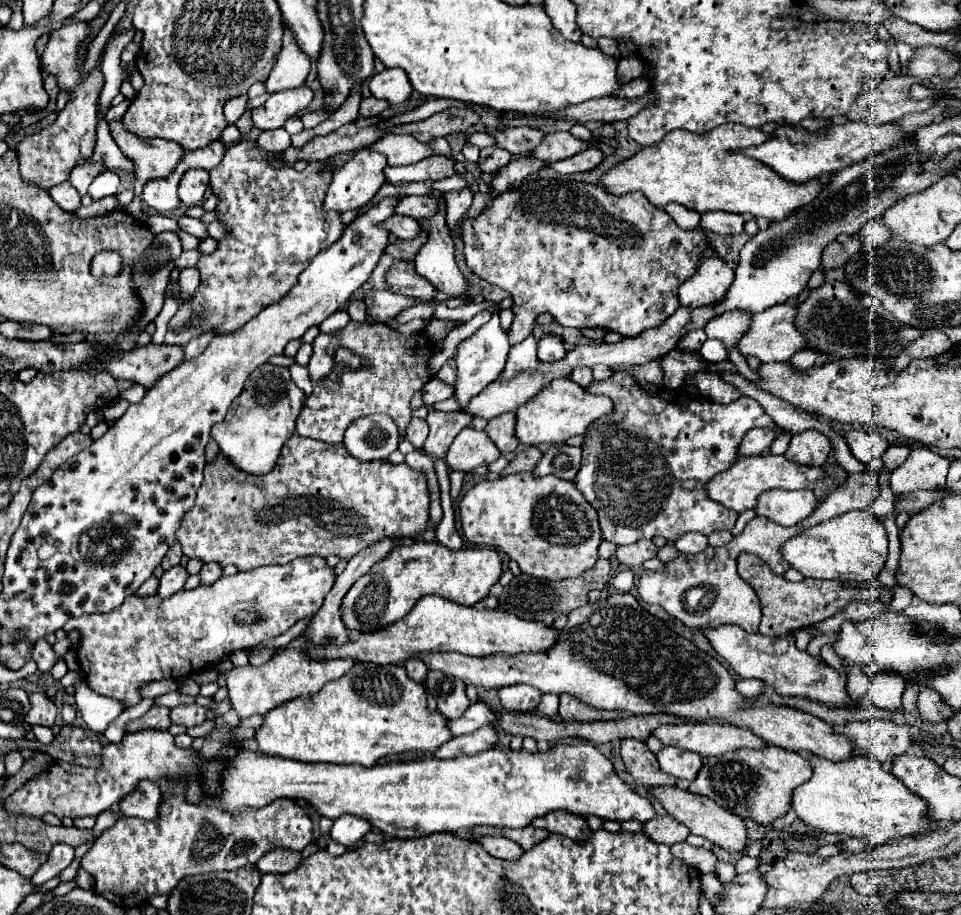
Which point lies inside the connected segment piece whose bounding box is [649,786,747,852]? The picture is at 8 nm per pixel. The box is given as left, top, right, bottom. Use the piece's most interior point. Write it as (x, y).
(702, 816)

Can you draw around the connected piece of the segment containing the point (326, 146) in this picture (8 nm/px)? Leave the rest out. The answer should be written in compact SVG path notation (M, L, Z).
M345 124L327 136L311 138L303 148L289 146L287 150L283 150L275 158L271 158L269 164L273 168L283 168L283 166L293 168L297 160L307 160L307 162L327 160L335 154L343 154L343 152L351 152L351 150L369 146L375 140L379 140L383 134L385 134L385 130L377 130L375 126L357 128L355 124Z

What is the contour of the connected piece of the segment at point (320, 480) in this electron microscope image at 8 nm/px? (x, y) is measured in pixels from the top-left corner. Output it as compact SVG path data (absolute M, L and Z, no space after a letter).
M295 432L295 436L291 436L291 440L287 440L287 444L283 446L279 464L275 466L275 472L269 472L265 476L251 476L245 474L243 470L235 468L223 454L217 456L217 460L213 464L205 466L205 474L203 474L203 482L197 490L197 500L195 506L183 516L181 520L181 528L177 530L175 538L183 548L183 554L189 558L201 558L205 564L207 562L219 562L221 566L227 564L235 564L239 570L255 570L261 566L283 566L293 562L299 556L337 556L339 560L351 560L353 556L357 556L359 552L363 552L363 548L369 548L385 538L417 538L421 534L425 534L427 530L427 522L429 522L429 502L431 502L431 494L429 494L429 482L427 476L421 470L413 470L407 464L387 464L381 460L371 460L371 462L363 462L359 458L353 458L343 444L327 444L327 442L319 442L313 438L303 438Z

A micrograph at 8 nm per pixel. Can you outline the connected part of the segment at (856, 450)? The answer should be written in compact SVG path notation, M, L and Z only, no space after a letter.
M853 430L845 436L845 440L851 448L851 454L863 464L867 464L873 458L883 458L883 454L889 448L889 442L885 438L865 430Z

